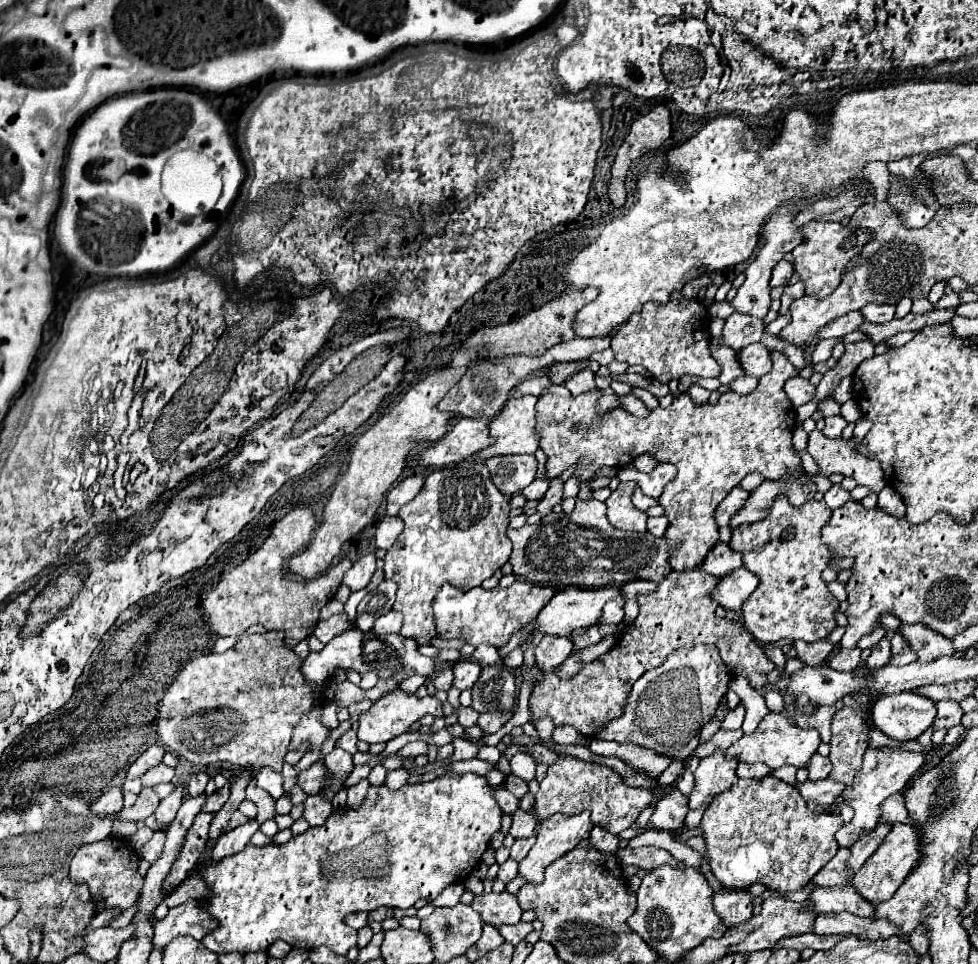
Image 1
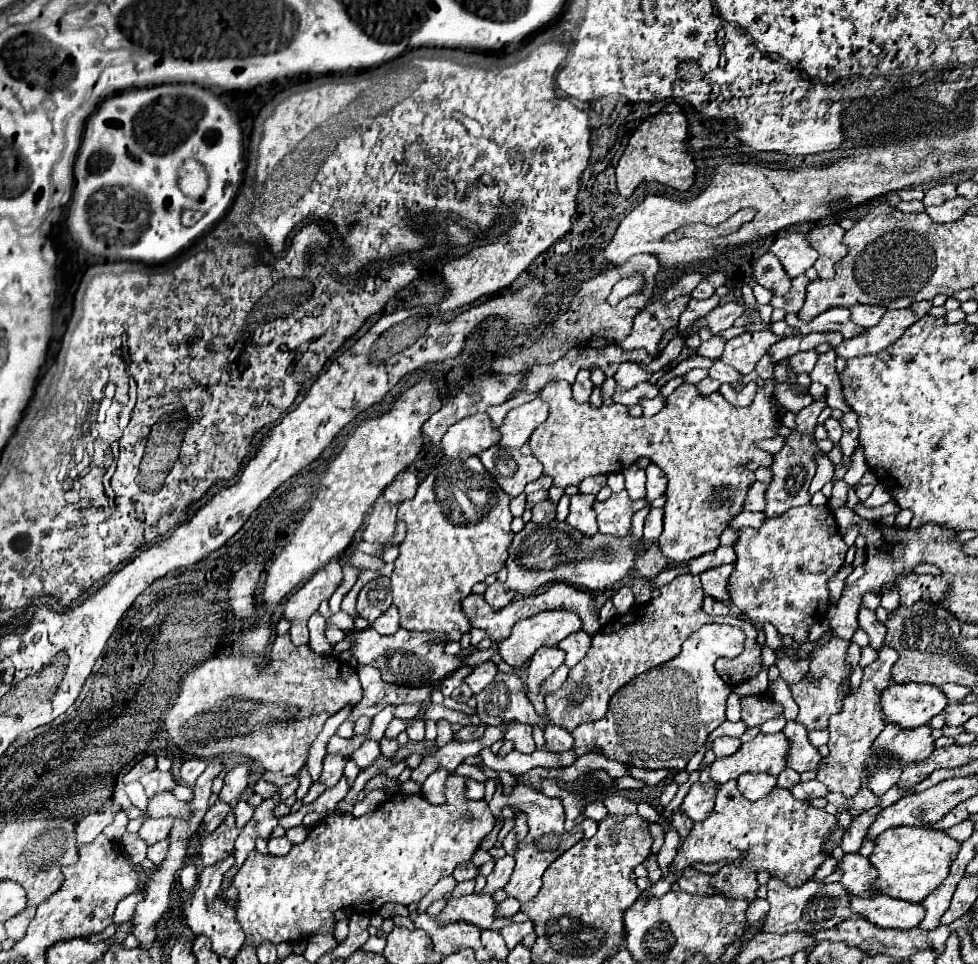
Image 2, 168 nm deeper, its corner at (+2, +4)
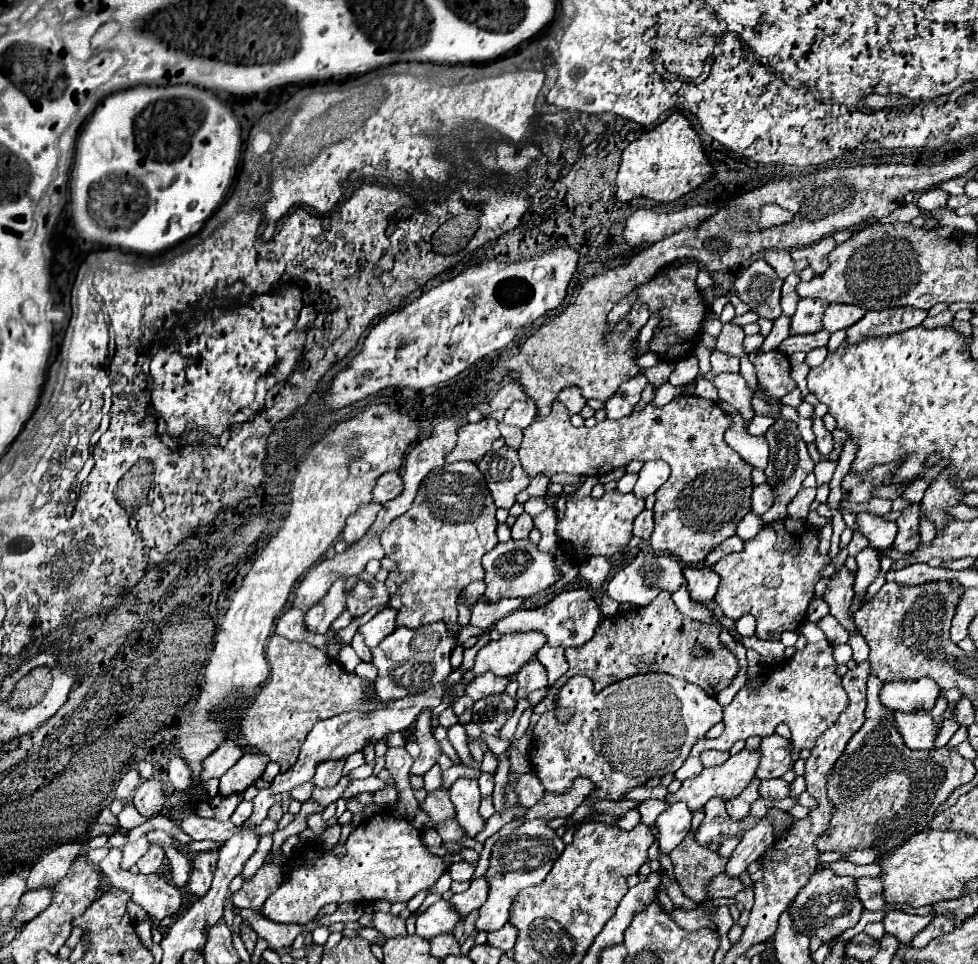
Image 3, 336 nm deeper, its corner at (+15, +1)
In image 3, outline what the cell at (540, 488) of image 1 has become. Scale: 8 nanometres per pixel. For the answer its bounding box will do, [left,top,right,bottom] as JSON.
[516,475,550,503]

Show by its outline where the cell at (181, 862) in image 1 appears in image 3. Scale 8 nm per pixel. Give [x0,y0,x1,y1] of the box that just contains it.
[210,793,242,821]

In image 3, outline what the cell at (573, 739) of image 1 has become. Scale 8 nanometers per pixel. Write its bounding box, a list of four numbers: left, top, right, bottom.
[516,659,548,697]

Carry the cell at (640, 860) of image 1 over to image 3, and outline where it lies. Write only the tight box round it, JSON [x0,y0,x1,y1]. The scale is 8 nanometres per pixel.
[708,875,744,899]

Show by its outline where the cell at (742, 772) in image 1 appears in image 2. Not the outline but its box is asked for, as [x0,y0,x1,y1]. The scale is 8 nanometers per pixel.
[737,774,777,800]

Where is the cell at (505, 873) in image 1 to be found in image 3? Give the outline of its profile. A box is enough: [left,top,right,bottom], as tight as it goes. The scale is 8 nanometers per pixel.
[450,877,488,919]

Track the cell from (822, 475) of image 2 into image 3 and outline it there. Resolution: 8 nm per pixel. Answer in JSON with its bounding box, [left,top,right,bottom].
[788,489,816,521]

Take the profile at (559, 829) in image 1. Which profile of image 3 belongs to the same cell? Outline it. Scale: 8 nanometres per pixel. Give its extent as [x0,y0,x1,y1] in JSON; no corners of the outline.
[474,819,564,931]

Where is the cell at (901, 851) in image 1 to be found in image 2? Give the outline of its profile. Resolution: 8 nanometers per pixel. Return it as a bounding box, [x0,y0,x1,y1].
[869,828,959,902]

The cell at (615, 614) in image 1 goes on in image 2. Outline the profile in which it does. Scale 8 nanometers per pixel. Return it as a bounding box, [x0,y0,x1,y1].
[611,584,635,612]

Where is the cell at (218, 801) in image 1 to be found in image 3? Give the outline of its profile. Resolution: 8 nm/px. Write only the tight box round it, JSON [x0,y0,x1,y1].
[220,753,270,793]

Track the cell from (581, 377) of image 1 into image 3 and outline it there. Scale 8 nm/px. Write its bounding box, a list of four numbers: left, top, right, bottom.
[558,387,586,415]

